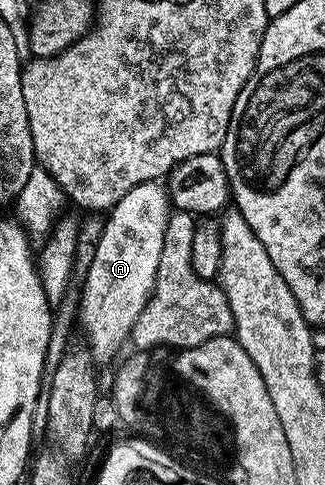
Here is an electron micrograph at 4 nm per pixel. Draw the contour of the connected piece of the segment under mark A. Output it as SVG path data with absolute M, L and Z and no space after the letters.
M160 181L141 182L116 202L104 219L95 260L83 275L85 288L79 292L79 330L81 326L98 367L112 363L126 349L135 320L153 294L170 213L168 189Z

